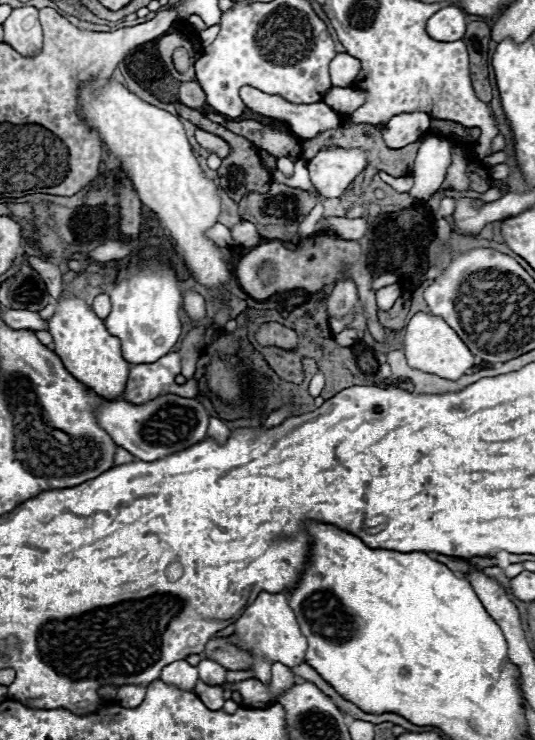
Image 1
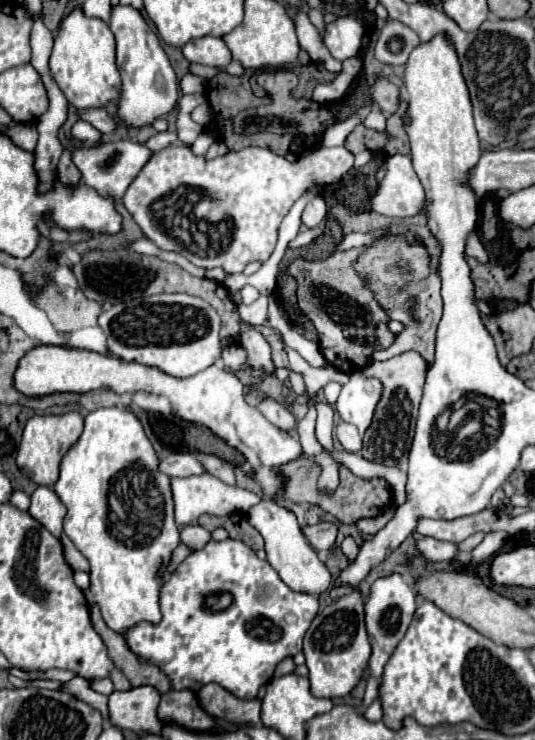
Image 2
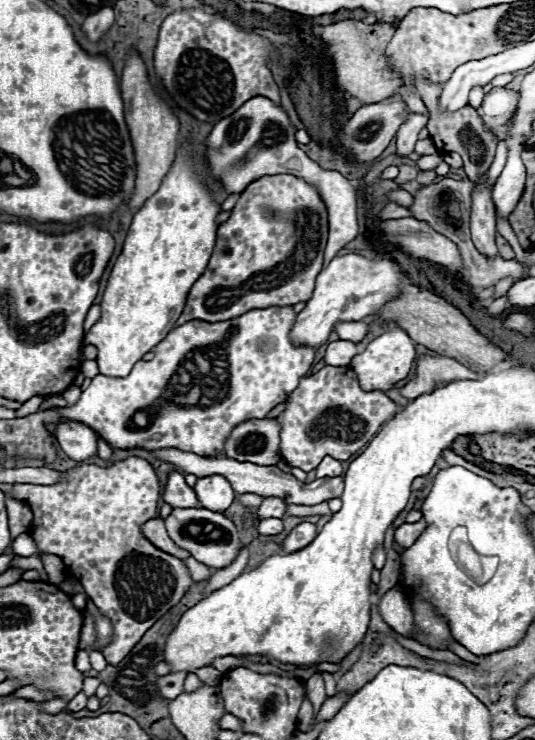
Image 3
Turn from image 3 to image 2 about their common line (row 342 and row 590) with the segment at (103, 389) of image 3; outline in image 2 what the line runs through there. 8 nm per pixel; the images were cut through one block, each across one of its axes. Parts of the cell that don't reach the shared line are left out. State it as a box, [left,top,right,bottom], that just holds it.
[126,538,318,700]

